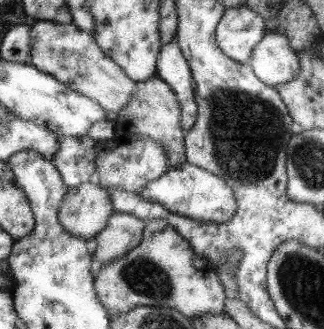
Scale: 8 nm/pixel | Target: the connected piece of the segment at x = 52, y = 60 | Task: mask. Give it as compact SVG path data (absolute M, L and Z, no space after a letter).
M38 20L30 30L31 65L55 77L75 92L97 101L109 114L115 115L126 107L128 100L136 90L135 82L96 43L95 37L83 32L73 23L61 24Z

